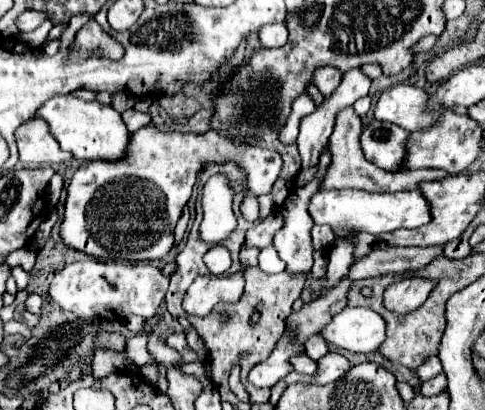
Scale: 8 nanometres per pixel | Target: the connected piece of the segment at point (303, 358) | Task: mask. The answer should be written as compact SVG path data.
M306 351L290 357L290 365L294 367L296 373L302 373L302 375L312 375L312 373L316 373L316 367L318 367L316 361L306 355Z

